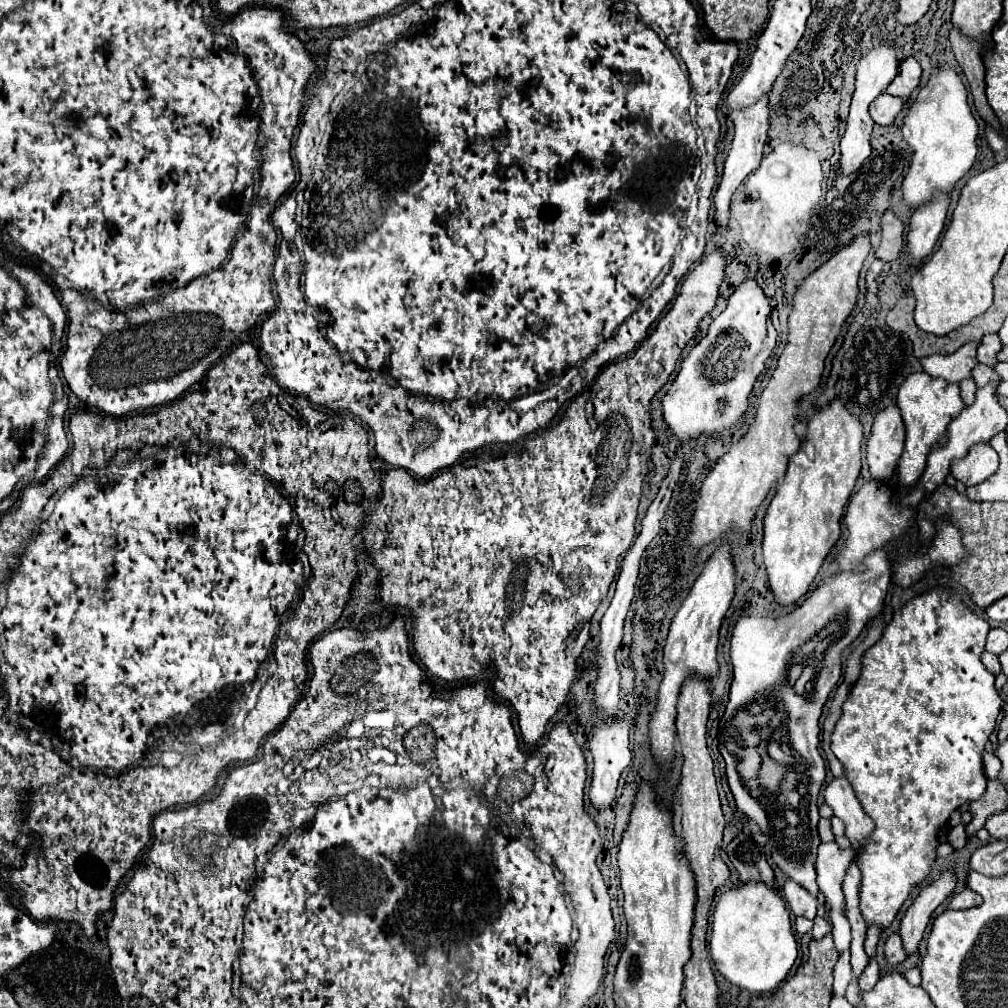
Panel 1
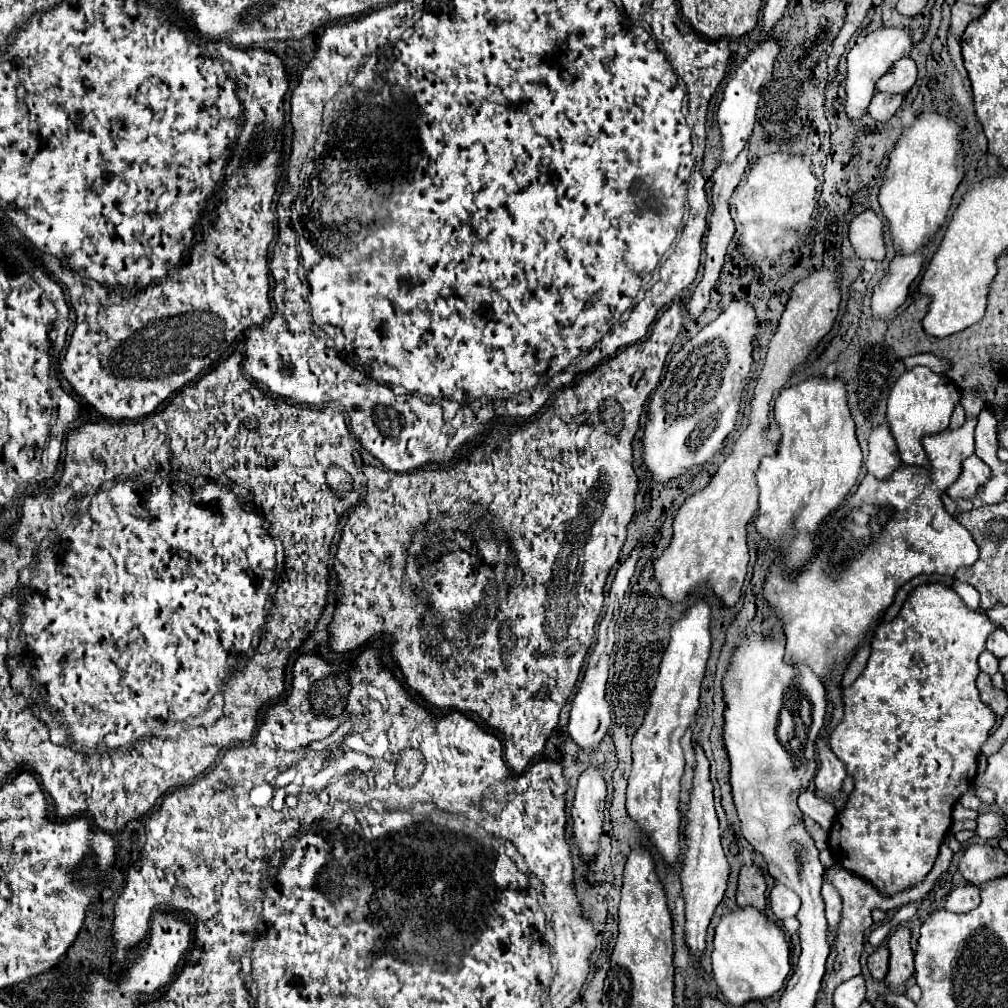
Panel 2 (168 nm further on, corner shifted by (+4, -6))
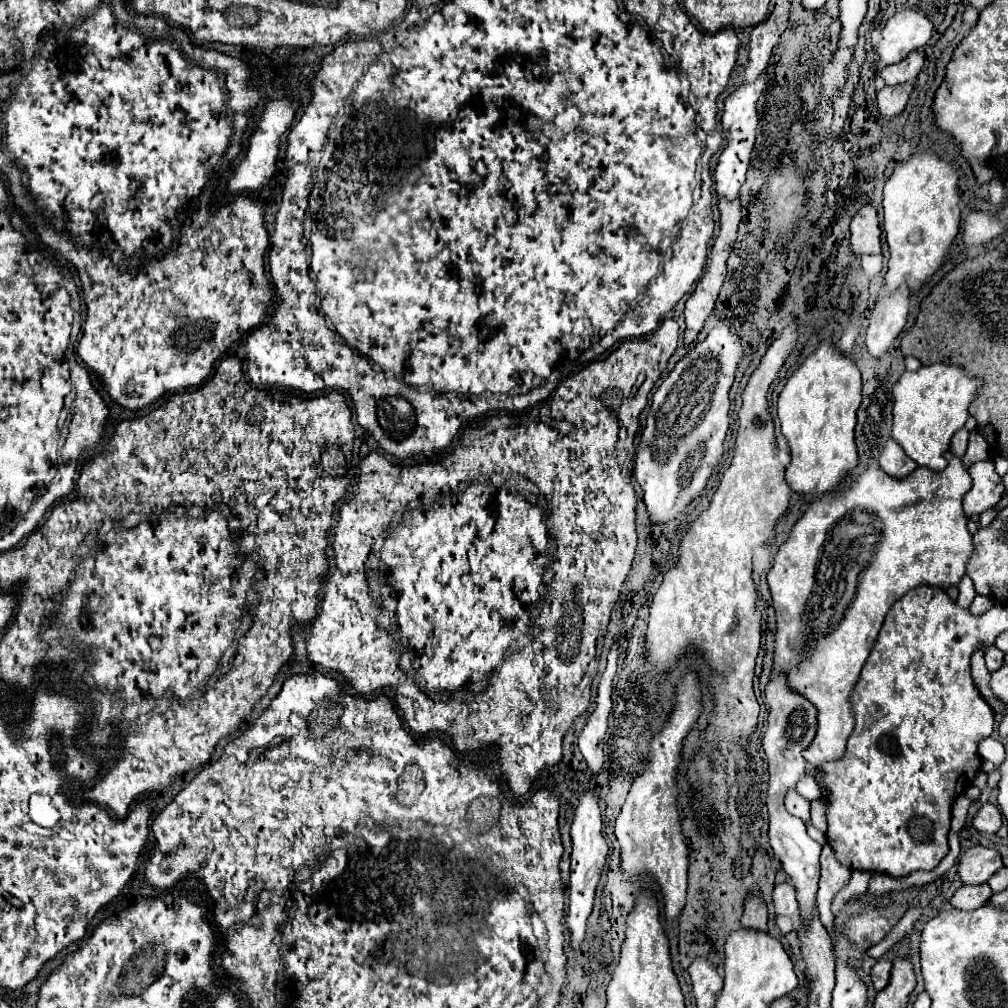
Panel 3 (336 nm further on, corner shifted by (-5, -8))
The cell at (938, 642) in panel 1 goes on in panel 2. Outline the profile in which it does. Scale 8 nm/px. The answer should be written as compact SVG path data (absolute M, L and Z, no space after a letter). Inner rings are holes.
M921 584L911 592L911 596L905 600L903 608L899 610L899 614L891 622L883 622L875 628L873 640L871 640L871 656L869 656L865 670L851 686L847 686L843 690L845 716L843 716L841 724L831 732L829 742L831 742L831 750L837 754L837 758L845 762L847 774L853 776L855 788L847 798L847 806L835 816L835 822L829 832L829 850L831 850L831 856L837 864L841 864L845 870L851 870L853 874L869 880L879 890L879 894L893 896L893 894L921 882L931 872L931 868L937 860L937 854L939 854L939 846L951 826L951 808L957 802L957 798L963 792L967 792L973 778L977 776L977 756L981 752L981 744L987 740L989 730L995 724L995 714L991 712L989 706L985 706L979 700L979 690L975 686L975 678L979 674L977 658L985 650L985 640L995 628L997 628L997 624L991 622L985 612L969 610L953 588L947 588L943 584Z

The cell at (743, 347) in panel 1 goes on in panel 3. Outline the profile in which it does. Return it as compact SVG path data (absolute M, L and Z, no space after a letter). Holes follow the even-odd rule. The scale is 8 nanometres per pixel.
M716 326L710 334L698 342L688 354L678 360L674 370L666 376L660 388L652 396L652 406L646 418L646 428L642 430L642 442L638 444L634 476L644 490L644 504L650 520L664 524L680 516L686 506L696 498L708 484L708 478L724 458L724 440L730 428L730 388L734 384L736 368L744 358L744 344L736 332L728 326Z

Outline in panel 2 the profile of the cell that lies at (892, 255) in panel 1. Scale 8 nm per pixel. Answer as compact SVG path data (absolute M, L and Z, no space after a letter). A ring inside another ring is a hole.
M863 210L849 224L849 240L859 258L883 260L885 258L885 240L883 240L883 222L873 210Z

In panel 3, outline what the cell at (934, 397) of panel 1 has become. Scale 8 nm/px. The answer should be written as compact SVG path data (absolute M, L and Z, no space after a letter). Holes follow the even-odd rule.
M932 364L916 372L904 372L894 386L894 426L892 438L918 464L940 472L946 468L944 452L950 448L950 438L968 420L968 406L980 388L980 380L968 378L962 368Z

